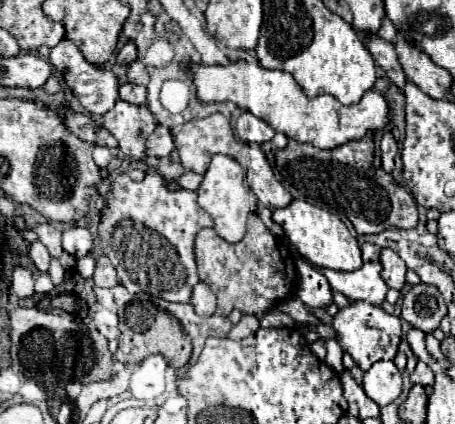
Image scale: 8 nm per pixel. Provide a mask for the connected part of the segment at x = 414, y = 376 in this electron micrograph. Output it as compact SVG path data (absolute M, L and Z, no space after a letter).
M418 360L418 366L416 366L416 370L410 374L410 380L412 380L412 384L428 386L428 384L434 384L434 374L432 374L432 370L430 370L424 362Z

